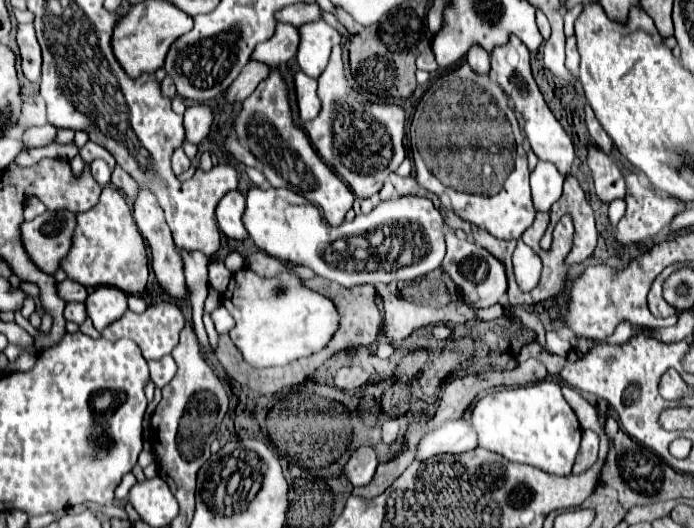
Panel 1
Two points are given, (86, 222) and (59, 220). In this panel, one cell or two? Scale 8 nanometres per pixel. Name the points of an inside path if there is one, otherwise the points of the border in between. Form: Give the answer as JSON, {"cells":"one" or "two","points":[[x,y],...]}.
{"cells":"two","points":[[61,268],[61,261],[69,254],[70,248],[73,246],[73,235],[77,226],[76,214]]}

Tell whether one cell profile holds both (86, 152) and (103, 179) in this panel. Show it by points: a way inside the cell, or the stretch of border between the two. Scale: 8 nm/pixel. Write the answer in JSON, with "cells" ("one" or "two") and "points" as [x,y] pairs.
{"cells":"two","points":[[88,166],[97,159],[104,159],[109,164],[109,167],[112,170]]}

